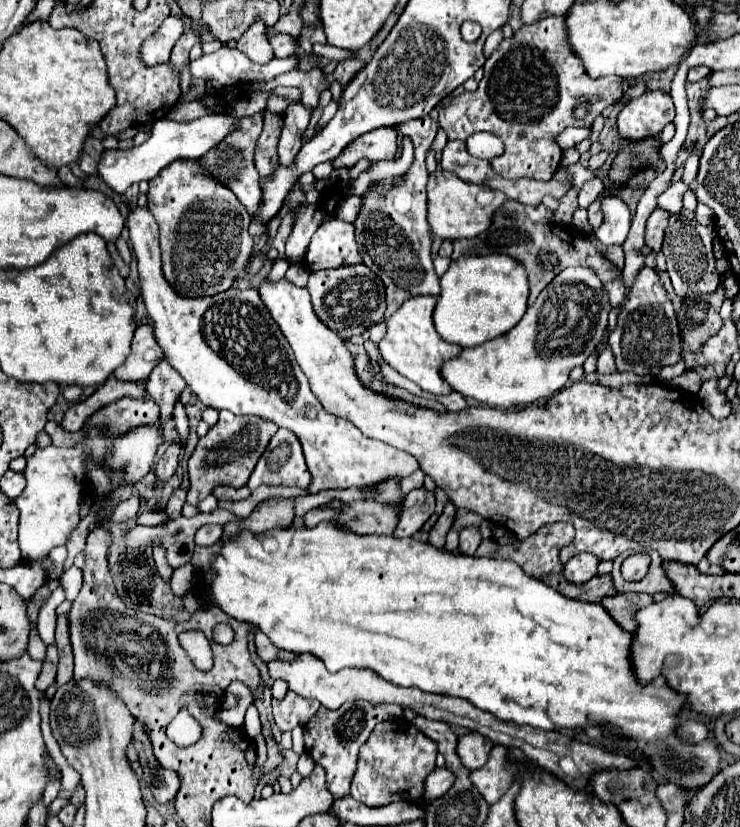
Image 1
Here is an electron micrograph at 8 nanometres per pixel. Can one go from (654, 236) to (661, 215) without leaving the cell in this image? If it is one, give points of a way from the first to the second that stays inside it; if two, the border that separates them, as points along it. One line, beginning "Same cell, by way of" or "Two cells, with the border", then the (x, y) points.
Same cell, by way of (650, 230)

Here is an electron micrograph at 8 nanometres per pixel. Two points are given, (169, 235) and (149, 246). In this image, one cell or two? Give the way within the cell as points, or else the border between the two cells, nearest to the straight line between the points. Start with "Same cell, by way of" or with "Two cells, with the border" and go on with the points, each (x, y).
Two cells, with the border (148, 207), (160, 227), (161, 267), (168, 284), (183, 297), (199, 298), (226, 292)

